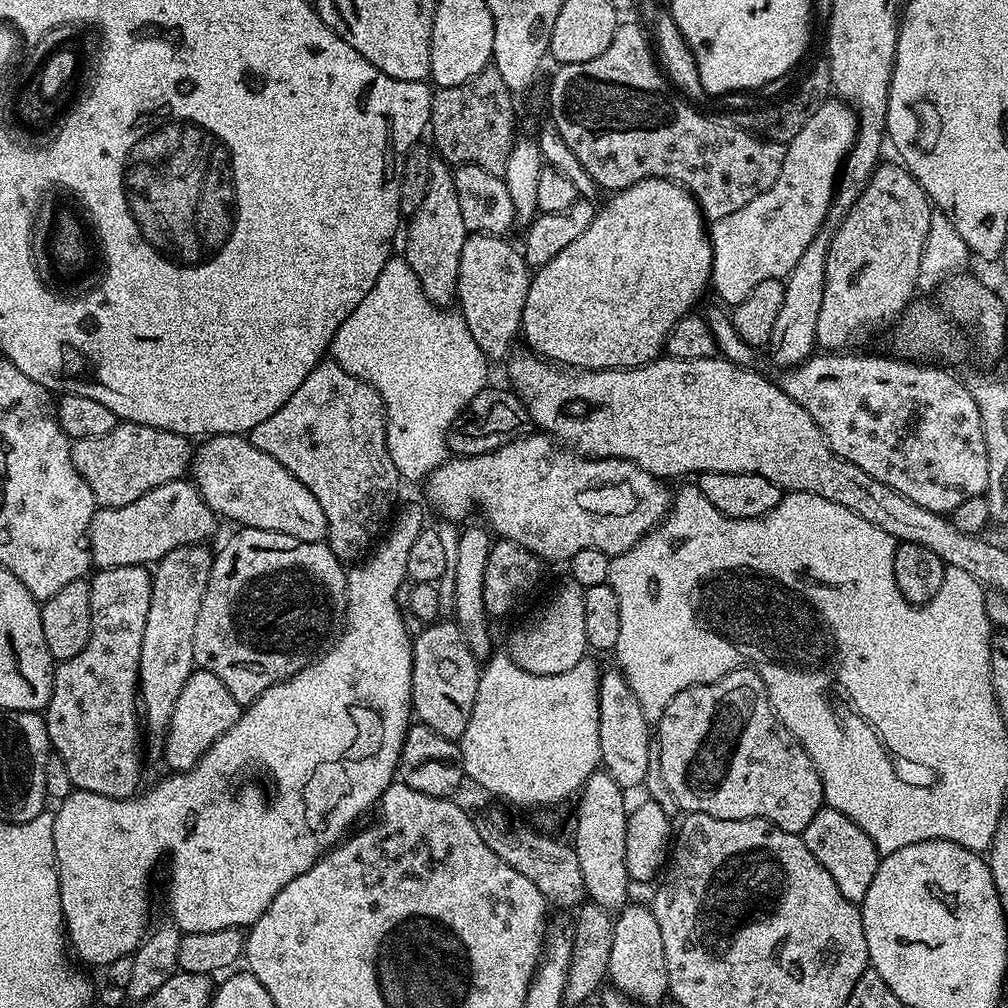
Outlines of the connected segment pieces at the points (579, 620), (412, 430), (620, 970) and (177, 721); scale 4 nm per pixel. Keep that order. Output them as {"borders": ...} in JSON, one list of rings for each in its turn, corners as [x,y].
{"borders":[[[[570,578],[552,596],[552,601],[541,610],[512,640],[512,661],[530,674],[562,674],[578,665],[589,651],[586,642],[586,606],[584,589]]],[[[389,258],[386,266],[382,266],[382,274],[378,274],[370,294],[366,294],[366,298],[362,298],[362,302],[358,302],[358,306],[346,318],[346,322],[342,322],[342,326],[338,326],[332,339],[330,356],[335,363],[342,366],[342,370],[354,374],[360,380],[365,380],[370,386],[374,386],[374,390],[378,390],[384,403],[384,416],[388,419],[386,422],[386,446],[390,450],[390,458],[397,462],[403,462],[403,460],[443,462],[449,459],[448,431],[452,428],[452,423],[460,417],[465,406],[474,398],[474,394],[481,392],[489,383],[488,368],[490,368],[490,362],[482,354],[482,346],[478,346],[478,342],[474,342],[474,334],[470,334],[463,316],[460,315],[459,311],[449,310],[439,304],[431,304],[414,274],[414,270],[410,270],[410,266],[403,258]]],[[[629,903],[615,917],[607,979],[611,987],[617,992],[623,992],[637,1005],[656,1004],[663,996],[669,995],[666,950],[662,950],[662,930],[658,930],[658,918],[654,918],[647,903]]],[[[193,670],[190,678],[182,686],[182,694],[178,694],[178,702],[174,702],[174,714],[170,714],[170,726],[164,733],[162,755],[172,772],[190,770],[238,722],[242,706],[226,690],[224,683],[214,674],[203,670]]]]}

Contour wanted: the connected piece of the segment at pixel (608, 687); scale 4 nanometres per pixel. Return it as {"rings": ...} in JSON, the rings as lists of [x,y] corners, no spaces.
{"rings":[[[619,667],[601,671],[598,686],[598,745],[601,746],[601,760],[603,771],[618,782],[618,786],[625,790],[638,789],[643,785],[649,765],[650,750],[654,747],[654,740],[648,737],[650,721],[642,714],[642,706],[638,698],[634,698],[634,690],[626,682],[624,673]]]}

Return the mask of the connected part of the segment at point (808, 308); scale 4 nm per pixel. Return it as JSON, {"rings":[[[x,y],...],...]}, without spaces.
{"rings":[[[831,231],[819,232],[814,242],[806,246],[802,258],[794,262],[794,270],[790,270],[784,280],[782,307],[774,322],[774,334],[770,334],[770,342],[766,345],[766,352],[772,355],[773,362],[780,370],[797,368],[817,351],[818,310],[822,310],[822,294],[826,286],[826,254],[830,250],[831,241]]]}

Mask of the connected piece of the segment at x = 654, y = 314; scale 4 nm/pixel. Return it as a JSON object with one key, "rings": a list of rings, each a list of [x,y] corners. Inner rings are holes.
{"rings":[[[646,178],[642,182],[634,182],[634,186],[621,188],[613,191],[612,196],[603,205],[599,205],[596,216],[586,226],[586,230],[566,250],[558,253],[558,258],[550,258],[540,268],[535,269],[530,290],[526,294],[526,306],[522,310],[523,339],[528,339],[527,347],[535,352],[537,356],[544,357],[545,360],[553,361],[561,366],[567,366],[572,370],[602,370],[603,368],[637,368],[643,364],[649,364],[651,360],[657,359],[664,352],[664,343],[674,330],[677,322],[683,316],[689,315],[692,308],[700,300],[700,295],[710,288],[712,279],[712,242],[709,233],[706,231],[706,221],[704,214],[696,205],[695,198],[672,180],[662,178]]]}

